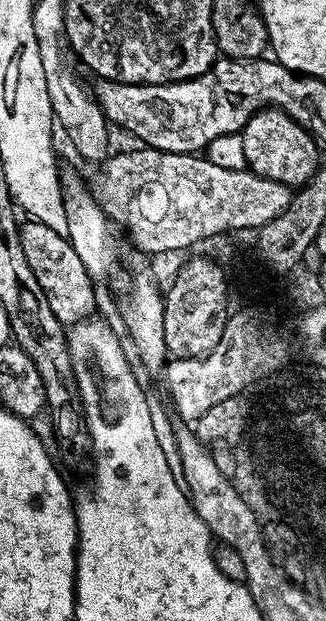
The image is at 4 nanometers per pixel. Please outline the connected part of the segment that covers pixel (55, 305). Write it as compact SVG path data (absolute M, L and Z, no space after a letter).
M35 221L23 222L20 230L28 265L32 265L32 273L36 273L36 281L40 281L40 289L44 289L48 297L48 305L52 305L52 313L56 313L56 317L64 325L73 325L82 319L91 318L95 314L96 283L76 255L67 236L56 233L48 225Z

